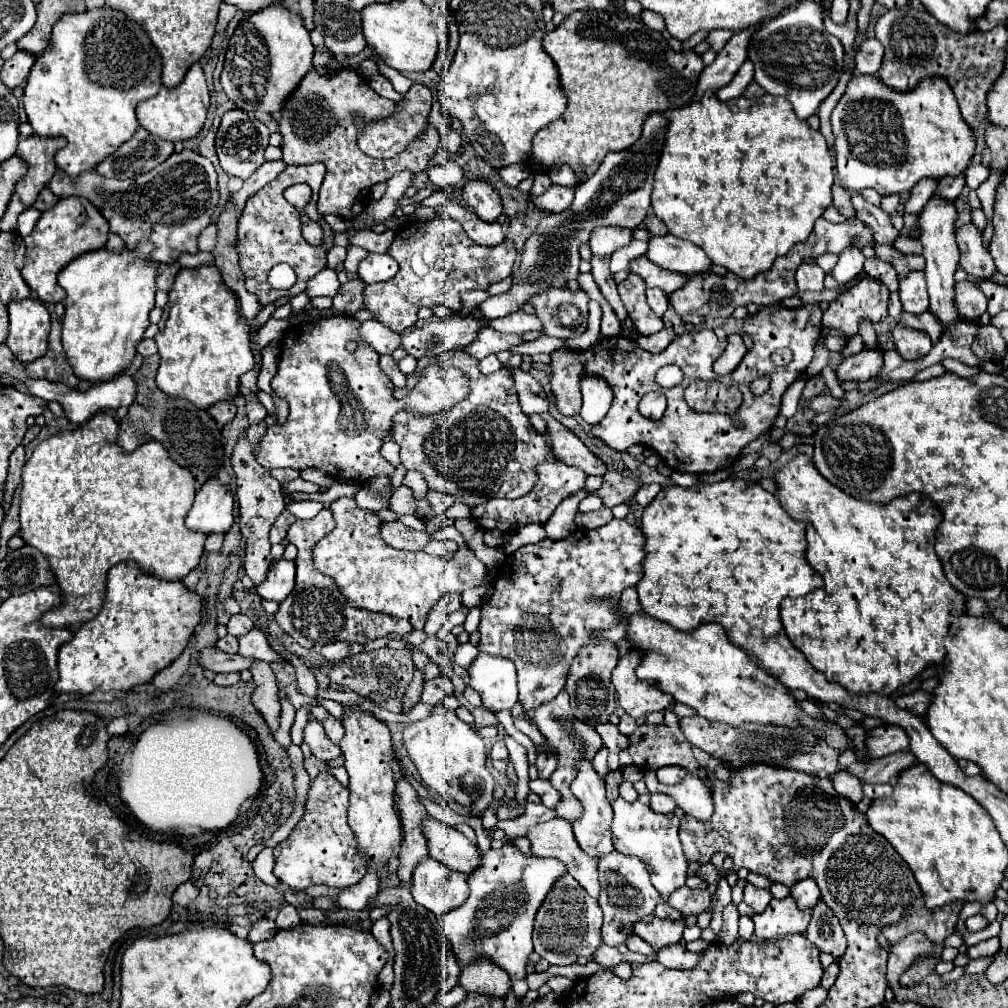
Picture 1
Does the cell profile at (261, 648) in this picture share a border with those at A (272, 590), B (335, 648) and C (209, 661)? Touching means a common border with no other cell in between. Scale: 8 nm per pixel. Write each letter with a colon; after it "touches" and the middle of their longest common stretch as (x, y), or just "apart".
A: apart
B: apart
C: touches (245, 656)

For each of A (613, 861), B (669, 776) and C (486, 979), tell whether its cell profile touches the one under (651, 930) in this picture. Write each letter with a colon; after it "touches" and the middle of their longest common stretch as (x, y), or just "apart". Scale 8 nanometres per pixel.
A: touches (640, 920)
B: apart
C: apart

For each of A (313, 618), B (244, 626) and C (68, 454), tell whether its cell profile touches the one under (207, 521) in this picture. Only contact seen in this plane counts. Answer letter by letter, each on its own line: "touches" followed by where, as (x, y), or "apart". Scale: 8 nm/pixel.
A: apart
B: apart
C: touches (187, 514)

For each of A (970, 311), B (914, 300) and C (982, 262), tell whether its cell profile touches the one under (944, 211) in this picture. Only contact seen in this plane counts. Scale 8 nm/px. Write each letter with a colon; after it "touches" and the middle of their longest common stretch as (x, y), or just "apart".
A: touches (954, 305)
B: touches (926, 289)
C: touches (957, 247)

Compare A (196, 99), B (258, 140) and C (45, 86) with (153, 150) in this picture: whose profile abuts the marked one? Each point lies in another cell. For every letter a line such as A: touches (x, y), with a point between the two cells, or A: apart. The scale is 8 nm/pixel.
A: touches (157, 135)
B: apart
C: touches (117, 148)

